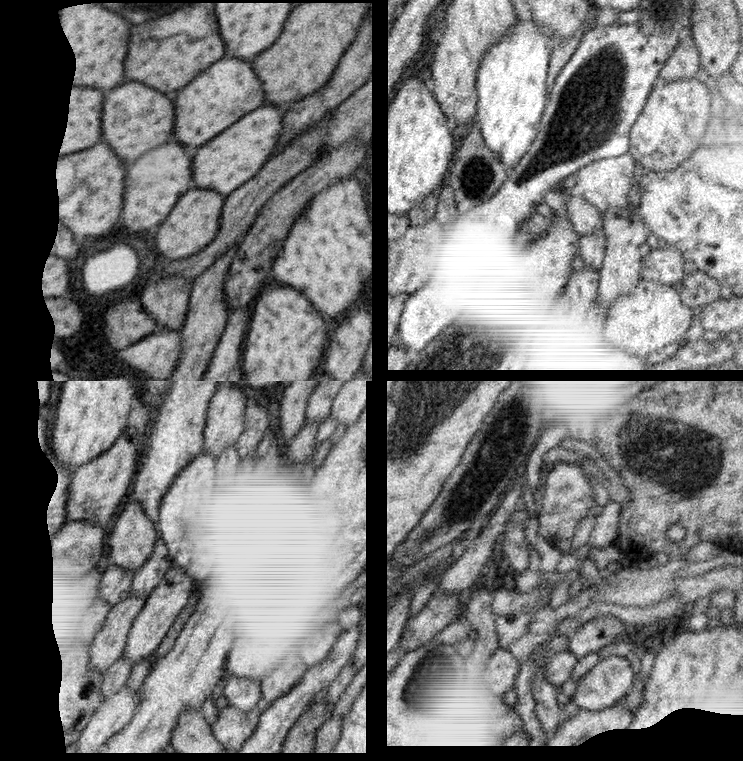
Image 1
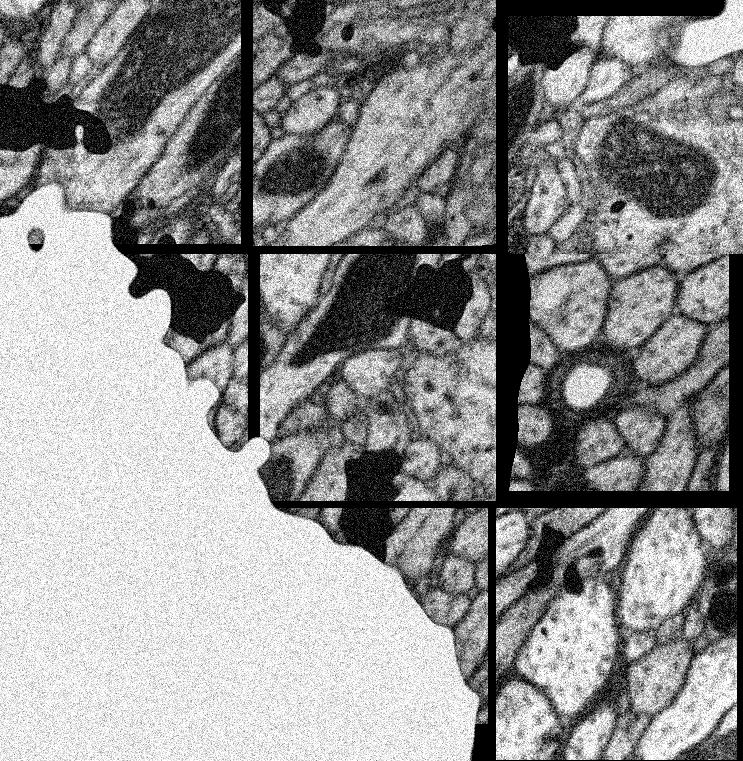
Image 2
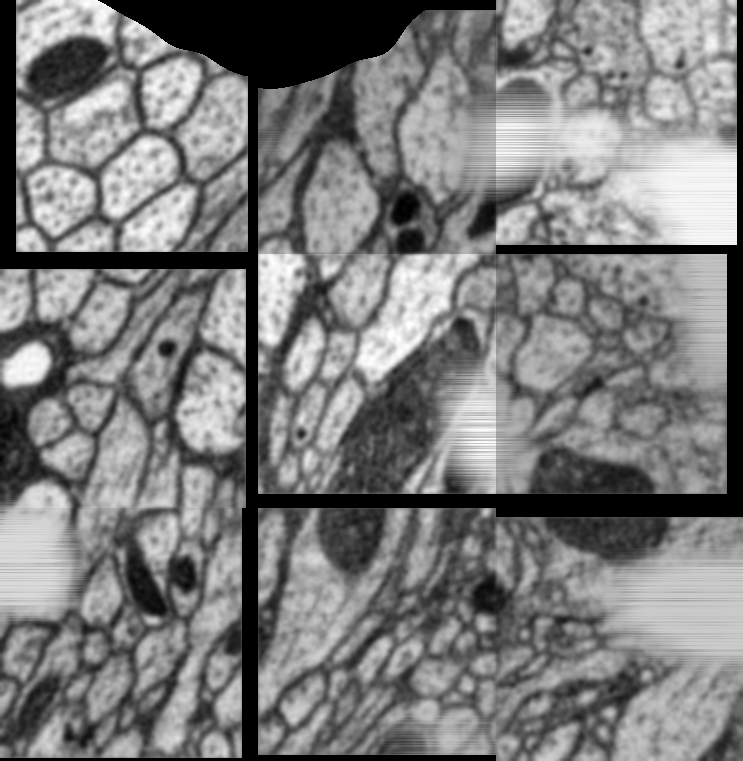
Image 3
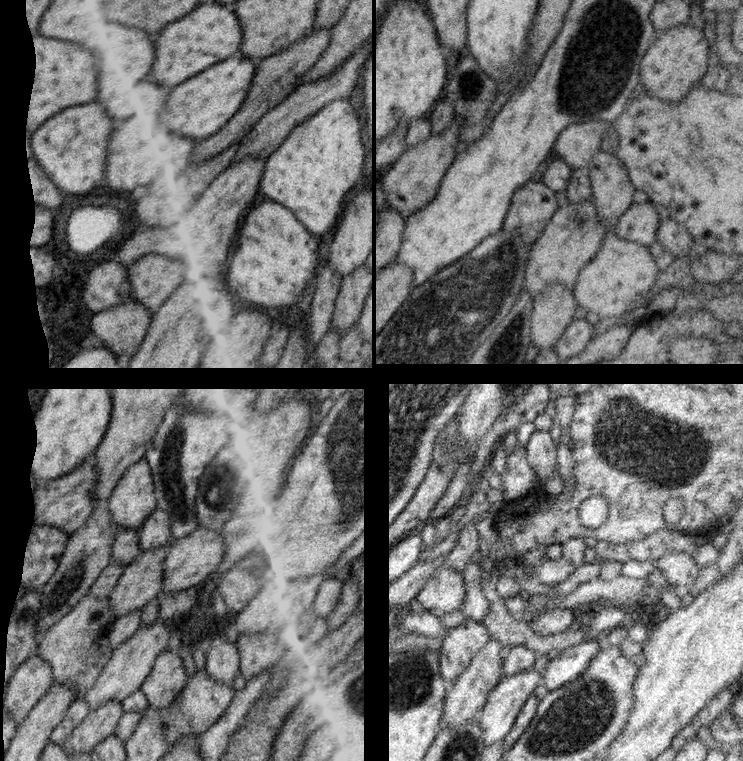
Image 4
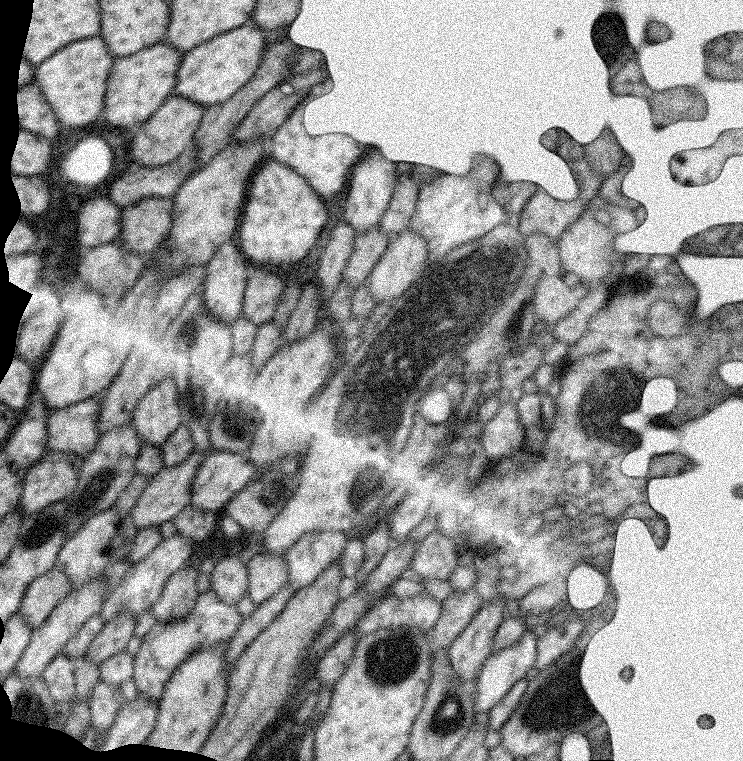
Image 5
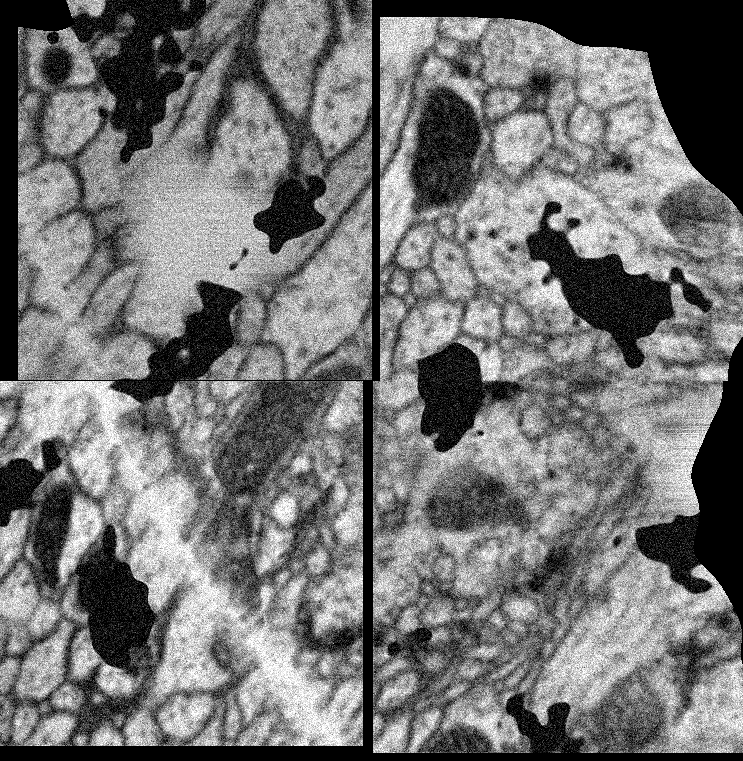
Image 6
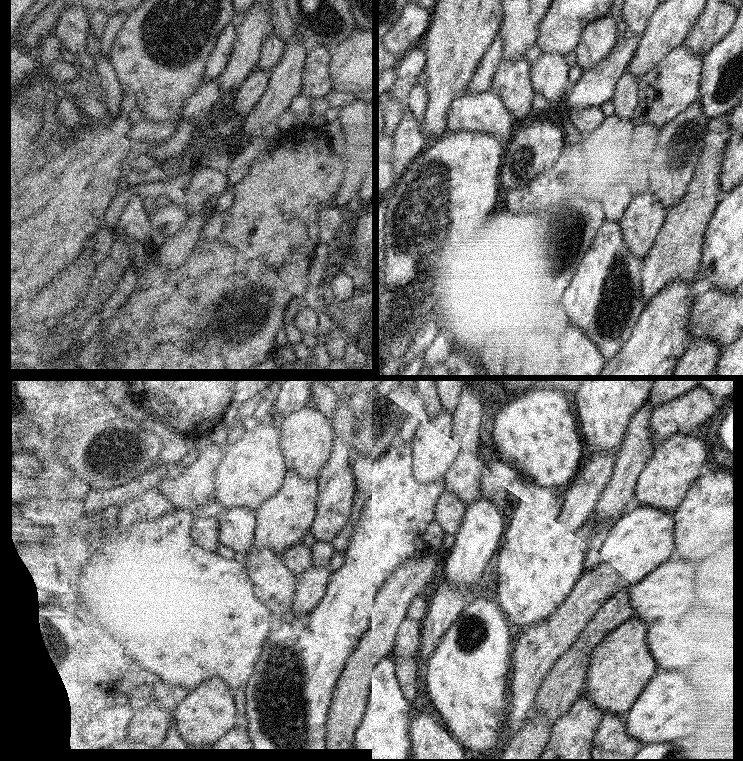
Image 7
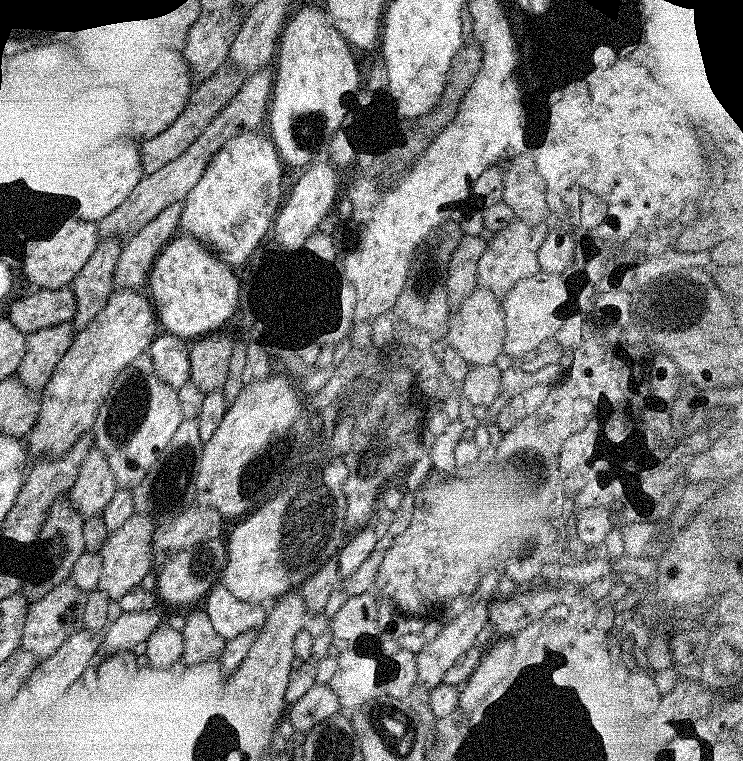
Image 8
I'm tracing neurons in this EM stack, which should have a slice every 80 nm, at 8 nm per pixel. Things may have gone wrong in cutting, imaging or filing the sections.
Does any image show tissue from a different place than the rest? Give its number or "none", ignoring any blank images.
none

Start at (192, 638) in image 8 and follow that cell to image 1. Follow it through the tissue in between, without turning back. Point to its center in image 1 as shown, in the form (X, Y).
(287, 675)

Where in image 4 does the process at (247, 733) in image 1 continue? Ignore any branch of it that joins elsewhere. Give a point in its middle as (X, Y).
(202, 700)

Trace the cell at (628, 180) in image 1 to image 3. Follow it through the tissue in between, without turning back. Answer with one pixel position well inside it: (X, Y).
(510, 230)

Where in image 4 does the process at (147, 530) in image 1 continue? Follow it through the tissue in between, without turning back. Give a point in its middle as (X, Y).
(134, 499)

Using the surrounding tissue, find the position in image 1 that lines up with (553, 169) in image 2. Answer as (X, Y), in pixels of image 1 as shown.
(562, 465)

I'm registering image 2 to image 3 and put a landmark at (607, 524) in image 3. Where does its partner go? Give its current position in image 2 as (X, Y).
(650, 176)

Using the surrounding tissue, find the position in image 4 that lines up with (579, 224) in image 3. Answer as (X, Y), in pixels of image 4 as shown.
(655, 149)

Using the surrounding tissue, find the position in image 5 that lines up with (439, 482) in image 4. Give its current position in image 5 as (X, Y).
(427, 443)

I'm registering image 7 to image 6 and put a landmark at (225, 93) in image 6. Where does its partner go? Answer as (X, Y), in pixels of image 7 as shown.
(490, 722)

